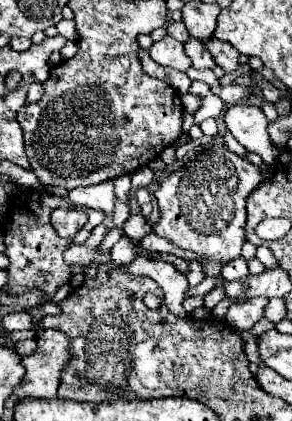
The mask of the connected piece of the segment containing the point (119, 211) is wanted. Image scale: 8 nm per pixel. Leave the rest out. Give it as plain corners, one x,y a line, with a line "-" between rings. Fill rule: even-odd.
116,199
116,207
114,207
114,227
120,227
126,217
130,215
130,209
128,209
128,203
126,201
120,201

